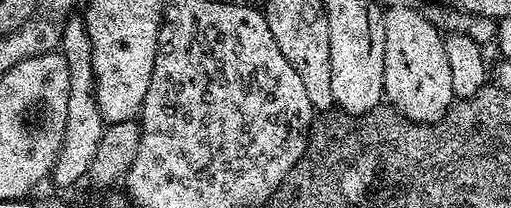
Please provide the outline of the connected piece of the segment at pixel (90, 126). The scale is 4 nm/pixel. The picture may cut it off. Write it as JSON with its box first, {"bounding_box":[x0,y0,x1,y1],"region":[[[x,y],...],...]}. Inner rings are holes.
{"bounding_box":[51,16,105,187],"region":[[[82,16],[71,17],[66,23],[59,51],[66,61],[66,66],[69,67],[69,100],[65,135],[52,169],[51,179],[61,187],[69,187],[86,176],[105,128],[104,119],[96,105],[92,44],[89,42],[88,29],[84,25]]]}

